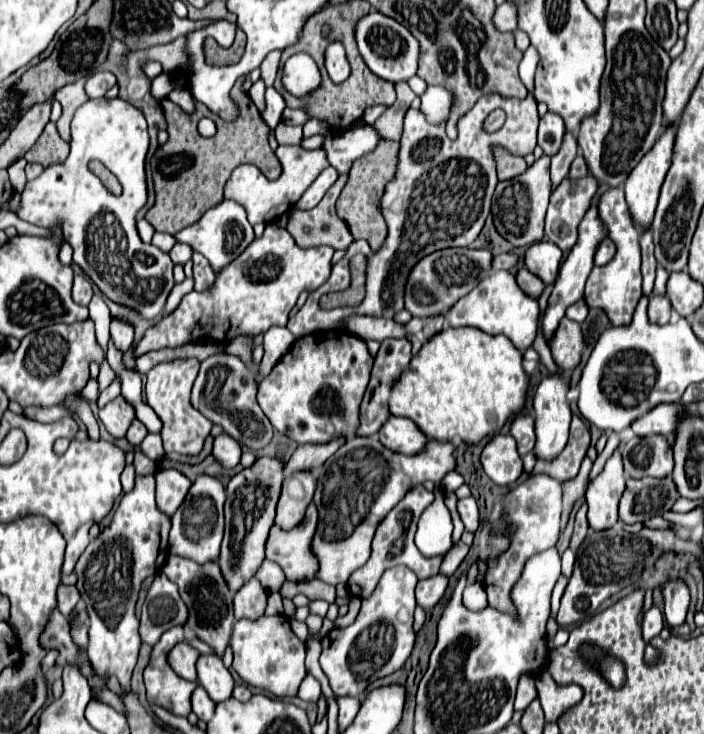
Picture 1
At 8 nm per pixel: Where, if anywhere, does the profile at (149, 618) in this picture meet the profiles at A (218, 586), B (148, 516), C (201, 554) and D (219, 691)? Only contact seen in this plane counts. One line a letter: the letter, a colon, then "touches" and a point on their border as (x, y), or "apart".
A: touches (178, 594)
B: touches (138, 631)
C: apart
D: apart

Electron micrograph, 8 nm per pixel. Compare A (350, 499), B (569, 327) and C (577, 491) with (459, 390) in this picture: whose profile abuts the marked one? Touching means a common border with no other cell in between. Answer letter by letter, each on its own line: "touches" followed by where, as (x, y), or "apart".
A: touches (442, 441)
B: apart
C: apart

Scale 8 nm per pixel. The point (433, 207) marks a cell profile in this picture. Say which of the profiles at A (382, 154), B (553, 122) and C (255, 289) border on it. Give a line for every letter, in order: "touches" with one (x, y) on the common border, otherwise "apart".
A: touches (379, 207)
B: touches (537, 131)
C: touches (323, 282)

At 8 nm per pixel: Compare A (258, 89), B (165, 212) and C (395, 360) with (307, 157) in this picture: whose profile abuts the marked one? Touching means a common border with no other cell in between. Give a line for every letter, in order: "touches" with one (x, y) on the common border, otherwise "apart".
A: apart
B: touches (258, 170)
C: apart

